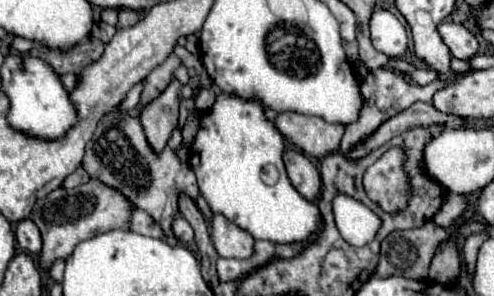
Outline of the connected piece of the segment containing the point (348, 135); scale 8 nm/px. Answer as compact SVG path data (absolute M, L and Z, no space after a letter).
M382 67L382 69L376 69L372 71L370 75L364 77L362 81L362 97L364 97L364 107L360 111L360 117L356 123L348 125L346 131L344 131L344 137L342 137L342 143L340 143L340 153L348 153L356 143L360 143L362 139L366 139L370 133L374 133L386 119L390 119L392 115L408 109L412 103L416 101L426 101L430 103L434 93L438 89L444 89L452 83L452 79L436 79L434 83L426 85L426 87L420 87L420 85L412 85L410 81L406 81L400 73L392 73L390 69Z

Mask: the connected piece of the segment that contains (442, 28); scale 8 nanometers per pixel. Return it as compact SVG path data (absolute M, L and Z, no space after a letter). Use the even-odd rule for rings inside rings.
M440 23L438 33L440 33L444 45L450 49L452 57L472 59L478 53L478 41L464 25Z

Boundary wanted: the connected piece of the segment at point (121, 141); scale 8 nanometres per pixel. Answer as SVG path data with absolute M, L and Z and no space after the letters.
M116 105L110 113L106 113L100 119L98 129L94 131L92 139L86 145L82 167L88 171L90 177L100 179L102 183L124 193L132 201L134 207L150 213L154 221L162 225L162 229L166 231L168 235L166 241L170 245L176 245L176 237L172 235L170 225L178 213L178 197L182 193L190 197L196 195L196 177L190 165L178 161L178 157L174 155L170 147L166 147L160 155L156 155L150 149L144 137L142 125L136 117L120 111L120 105Z

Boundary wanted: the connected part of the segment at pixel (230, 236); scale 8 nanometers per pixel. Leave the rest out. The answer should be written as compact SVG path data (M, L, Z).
M220 213L212 215L210 227L212 227L212 241L214 241L214 247L220 257L246 259L254 253L254 249L252 249L254 239L246 231L236 227L232 221L222 217Z

